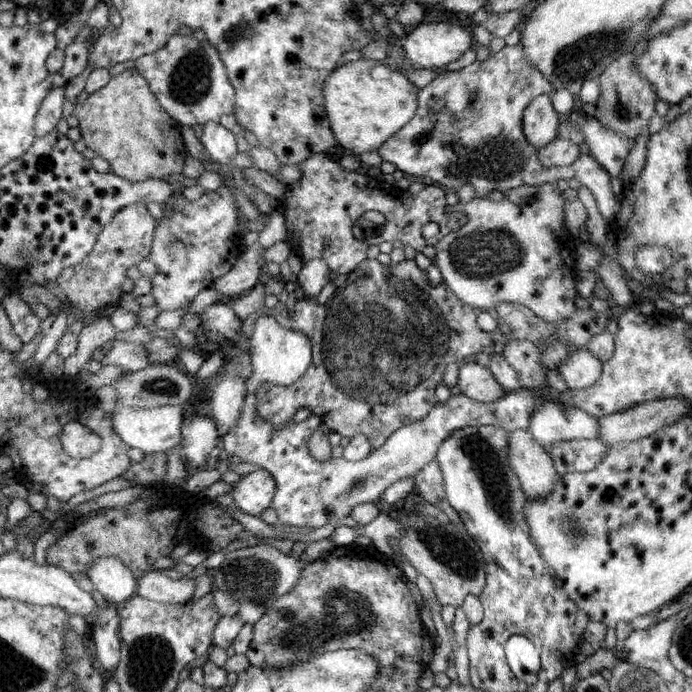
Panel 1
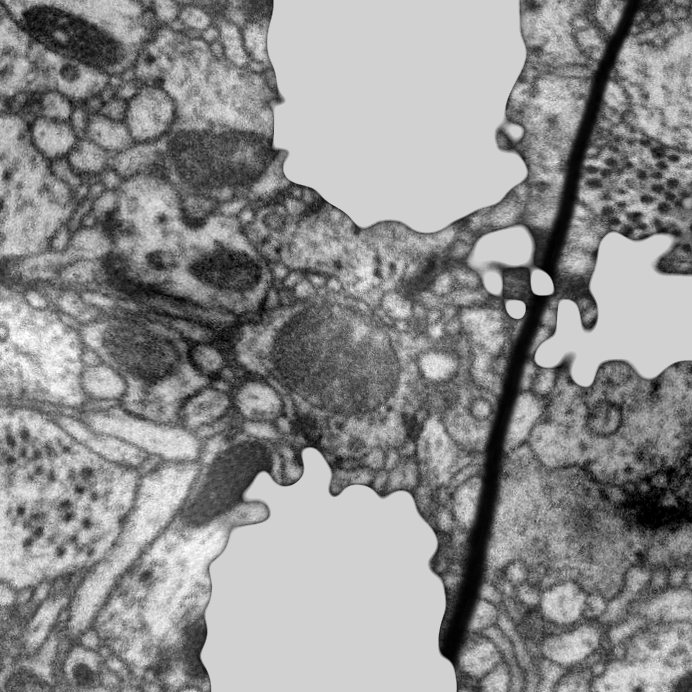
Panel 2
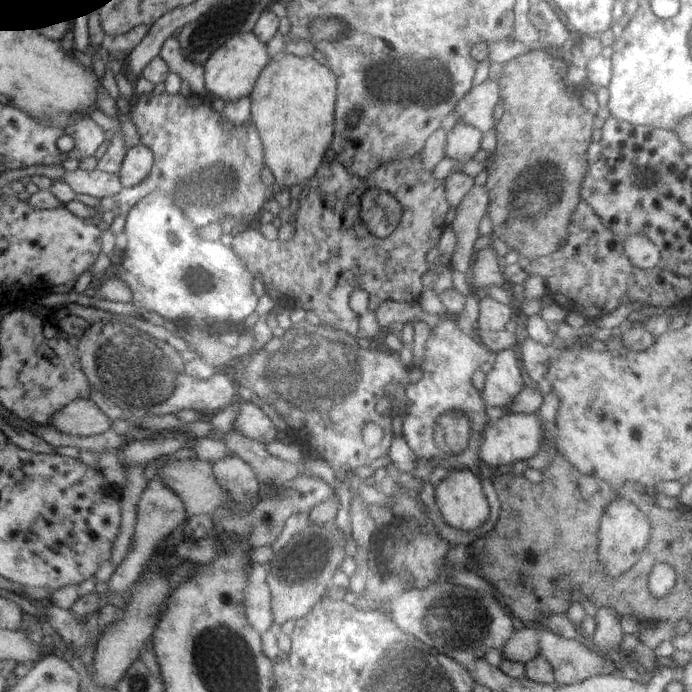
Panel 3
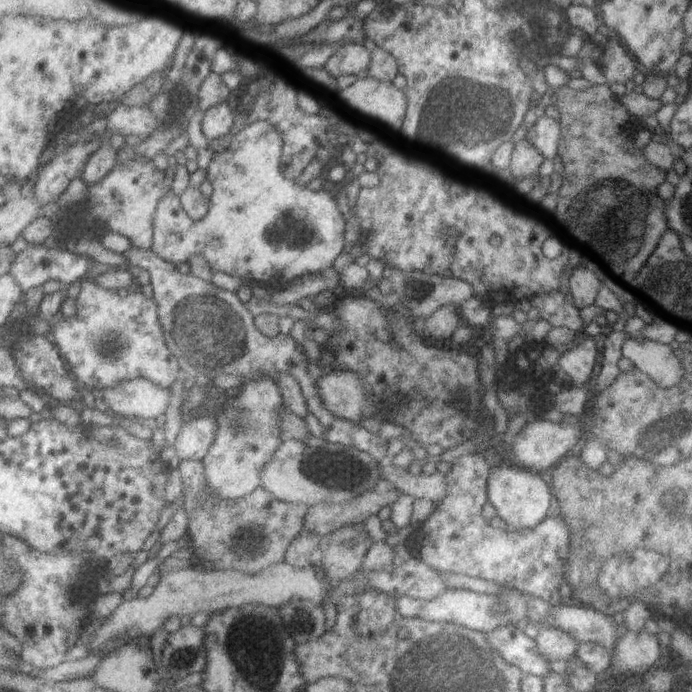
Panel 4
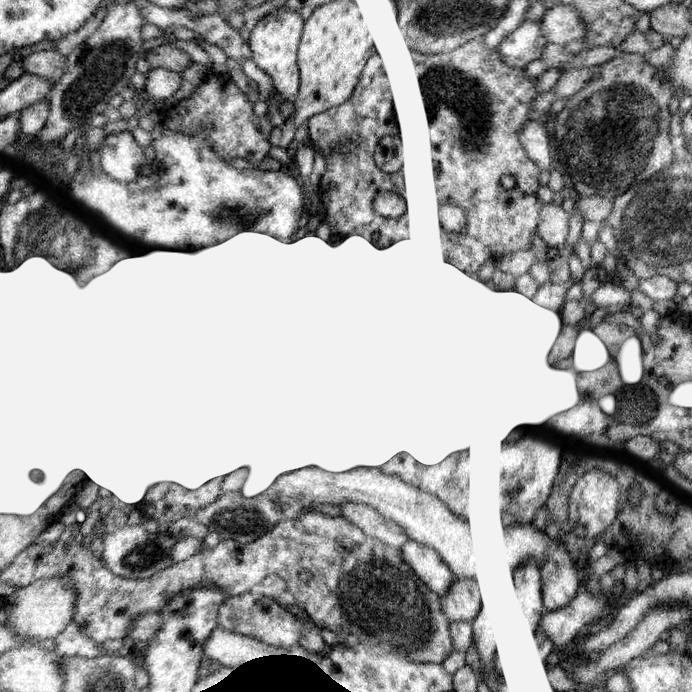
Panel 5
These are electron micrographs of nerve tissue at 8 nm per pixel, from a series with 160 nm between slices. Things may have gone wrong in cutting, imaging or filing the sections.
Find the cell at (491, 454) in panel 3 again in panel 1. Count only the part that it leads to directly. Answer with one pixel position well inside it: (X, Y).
(154, 430)

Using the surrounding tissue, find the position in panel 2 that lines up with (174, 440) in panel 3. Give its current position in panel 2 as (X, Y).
(191, 416)

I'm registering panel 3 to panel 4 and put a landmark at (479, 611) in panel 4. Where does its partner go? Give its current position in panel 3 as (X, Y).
(425, 626)

